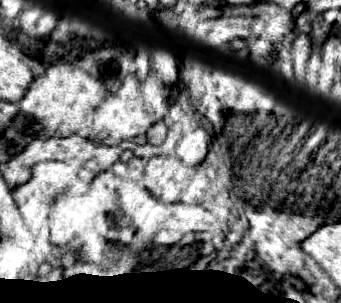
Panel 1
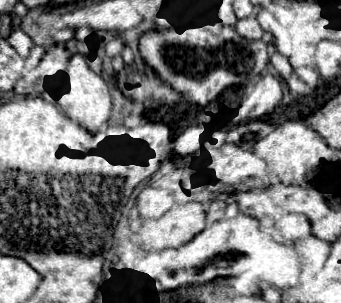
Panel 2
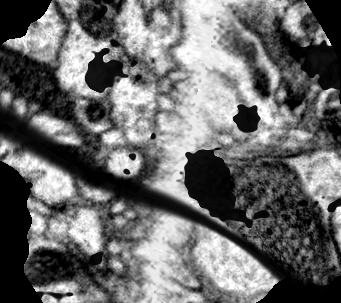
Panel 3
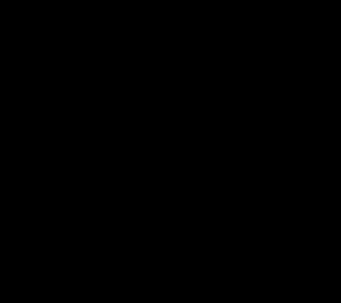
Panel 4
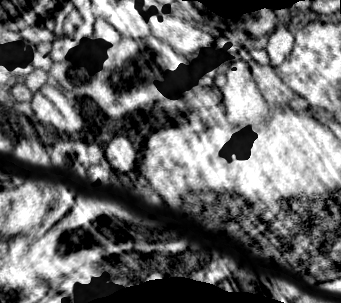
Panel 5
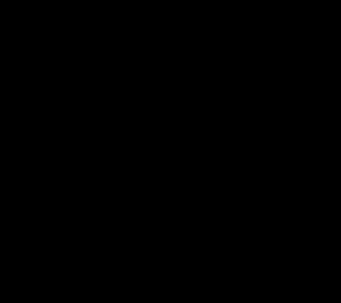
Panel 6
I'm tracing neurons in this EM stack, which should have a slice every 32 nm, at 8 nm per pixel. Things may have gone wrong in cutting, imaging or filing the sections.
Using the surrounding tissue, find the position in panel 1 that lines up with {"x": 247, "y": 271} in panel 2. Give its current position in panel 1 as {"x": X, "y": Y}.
{"x": 90, "y": 233}

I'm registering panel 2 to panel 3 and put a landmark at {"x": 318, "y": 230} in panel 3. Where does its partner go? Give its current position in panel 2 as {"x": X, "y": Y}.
{"x": 23, "y": 249}

